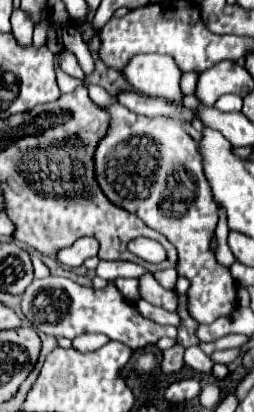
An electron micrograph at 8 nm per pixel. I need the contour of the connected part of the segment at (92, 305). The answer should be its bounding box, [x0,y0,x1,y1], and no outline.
[21,277,165,349]

